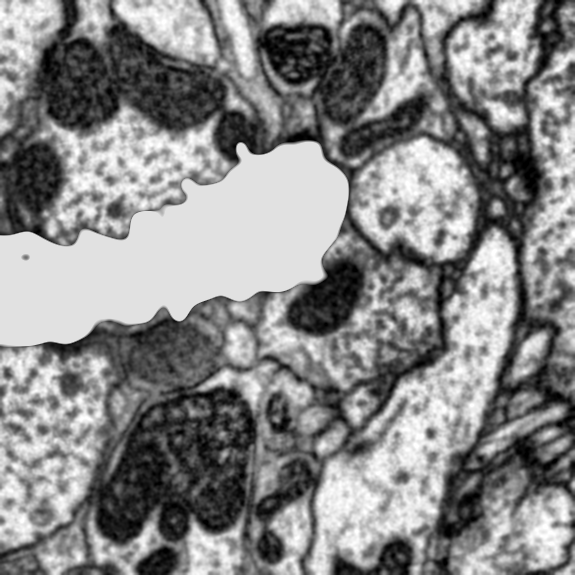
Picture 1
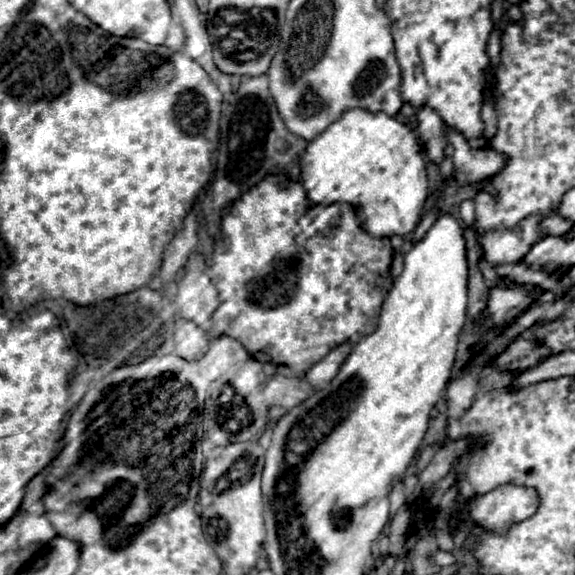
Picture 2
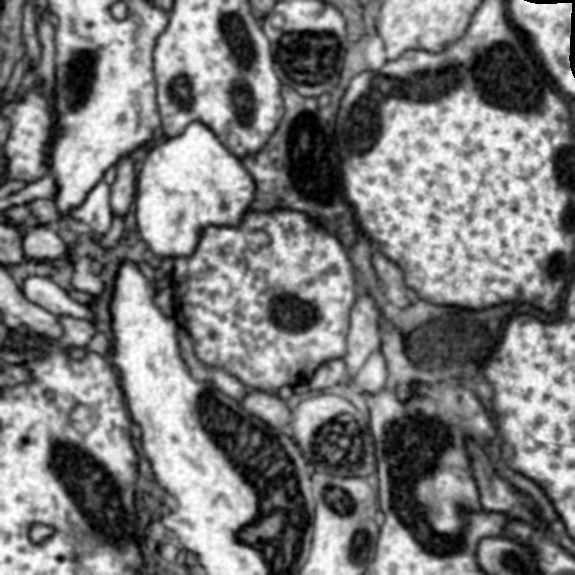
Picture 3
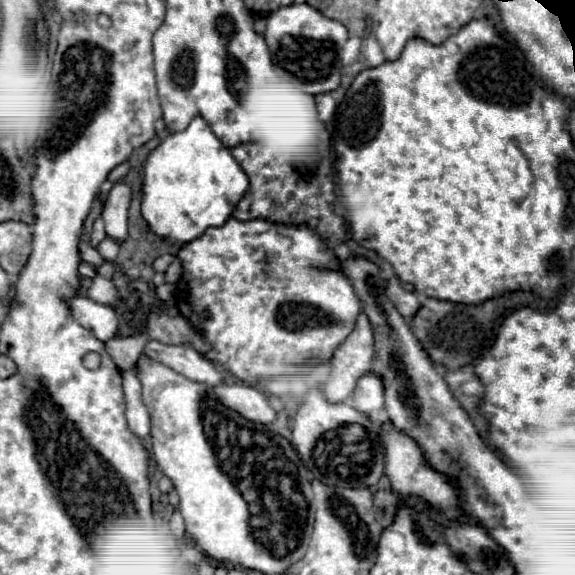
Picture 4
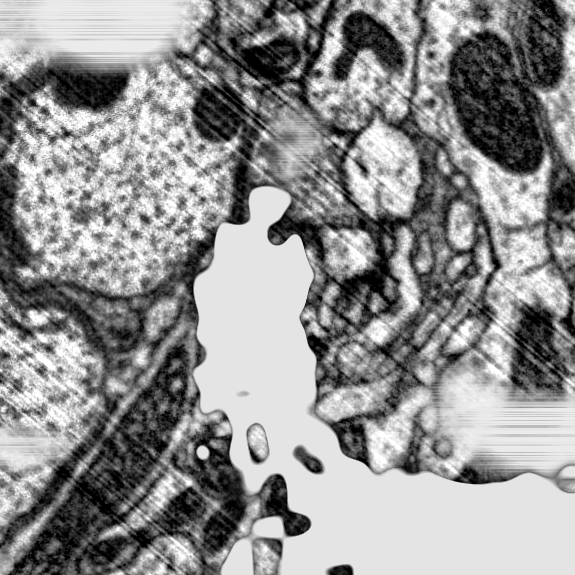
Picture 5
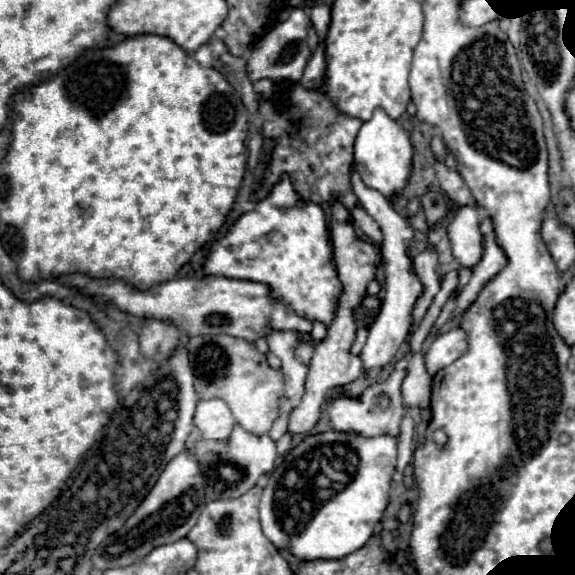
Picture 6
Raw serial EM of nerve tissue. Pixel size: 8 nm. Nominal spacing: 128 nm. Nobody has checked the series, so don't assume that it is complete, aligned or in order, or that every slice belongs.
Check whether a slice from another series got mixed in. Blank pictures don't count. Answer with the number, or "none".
none

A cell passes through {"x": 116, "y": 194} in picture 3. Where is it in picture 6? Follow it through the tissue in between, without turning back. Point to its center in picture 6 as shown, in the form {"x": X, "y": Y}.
{"x": 466, "y": 240}

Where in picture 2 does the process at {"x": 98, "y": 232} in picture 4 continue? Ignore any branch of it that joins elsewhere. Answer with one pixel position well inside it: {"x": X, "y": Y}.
{"x": 472, "y": 166}

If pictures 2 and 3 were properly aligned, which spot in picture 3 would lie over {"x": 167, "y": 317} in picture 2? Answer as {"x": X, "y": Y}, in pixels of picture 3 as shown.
{"x": 399, "y": 334}

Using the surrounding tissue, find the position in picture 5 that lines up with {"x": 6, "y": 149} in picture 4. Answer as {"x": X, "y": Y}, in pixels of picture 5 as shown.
{"x": 568, "y": 149}

